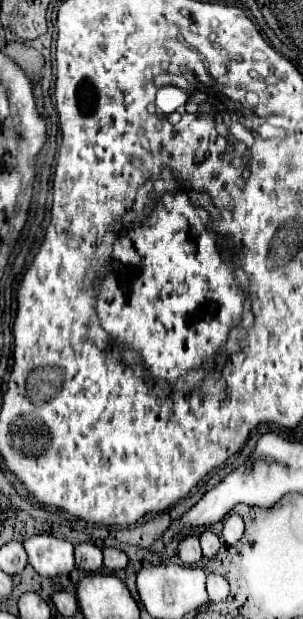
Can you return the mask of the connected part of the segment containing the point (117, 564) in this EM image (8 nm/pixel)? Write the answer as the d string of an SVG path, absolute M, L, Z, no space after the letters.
M105 547L103 549L103 567L109 569L109 571L117 571L117 569L123 569L127 565L127 555L119 549L113 549L113 547Z

